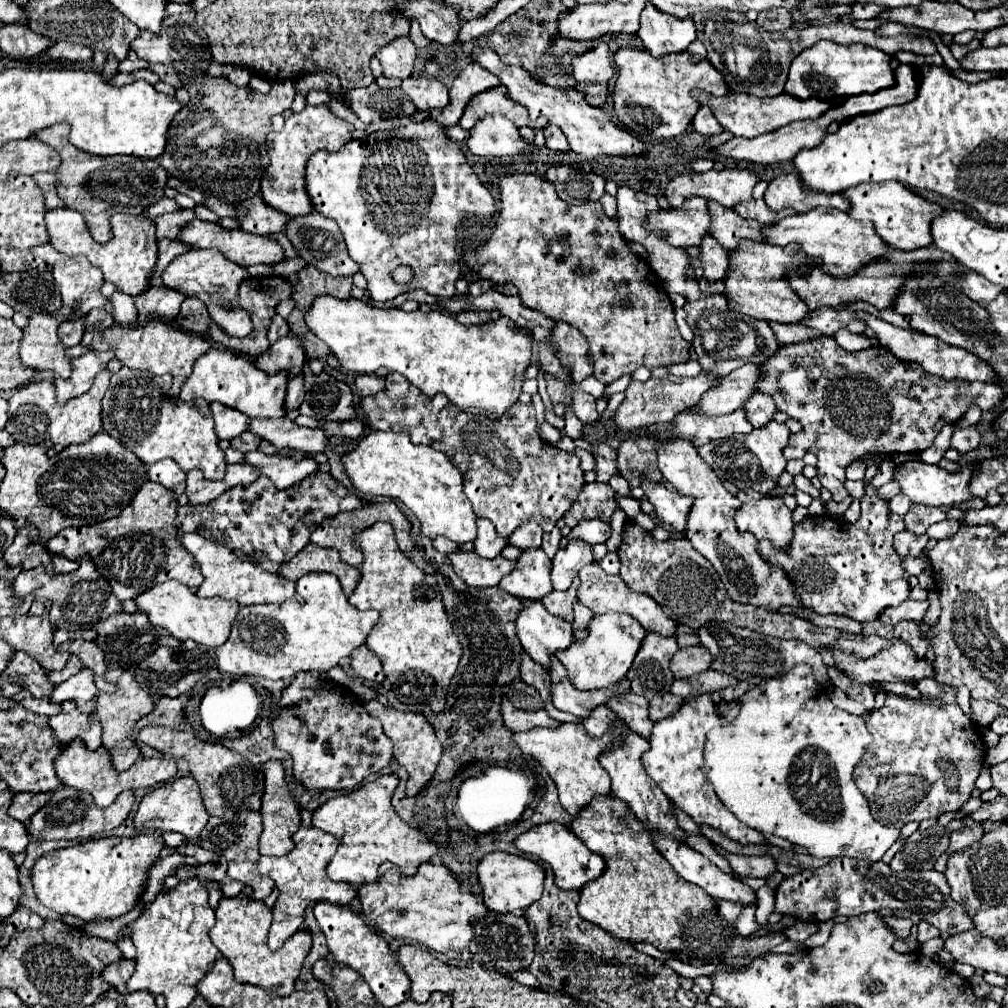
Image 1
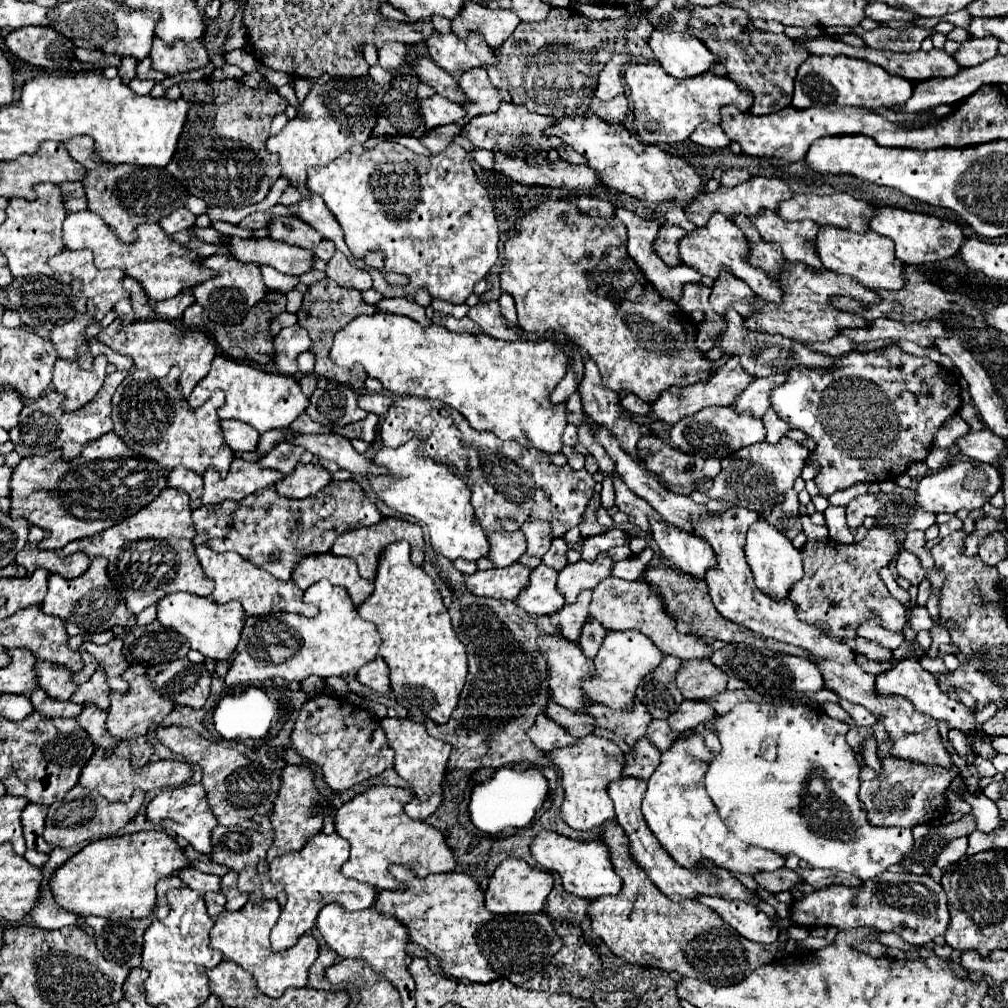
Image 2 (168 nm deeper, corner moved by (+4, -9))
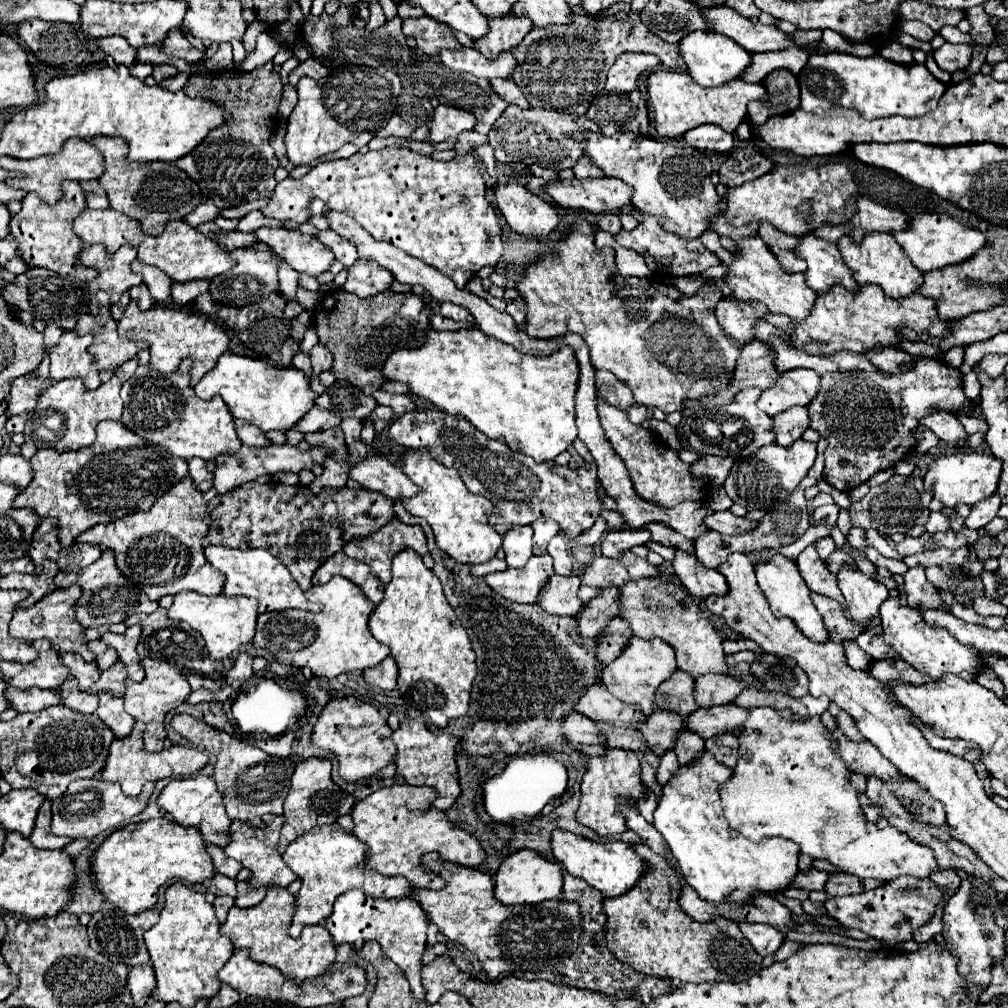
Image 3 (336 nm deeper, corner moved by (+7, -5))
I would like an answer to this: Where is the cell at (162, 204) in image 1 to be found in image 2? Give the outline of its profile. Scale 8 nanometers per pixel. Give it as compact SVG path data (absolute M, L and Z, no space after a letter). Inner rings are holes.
M181 208L181 210L173 212L171 216L163 218L163 220L161 220L161 226L163 226L163 230L165 230L167 234L175 234L175 232L179 232L179 230L185 230L185 228L195 226L195 220L197 220L195 214L191 214L187 208Z

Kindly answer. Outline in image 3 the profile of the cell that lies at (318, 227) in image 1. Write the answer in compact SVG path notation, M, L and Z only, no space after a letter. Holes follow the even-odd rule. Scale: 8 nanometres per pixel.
M356 260L348 268L348 278L342 290L352 292L360 298L368 298L388 290L392 280L394 276L390 276L390 272L386 272L386 268L382 268L380 264L374 264L372 260Z

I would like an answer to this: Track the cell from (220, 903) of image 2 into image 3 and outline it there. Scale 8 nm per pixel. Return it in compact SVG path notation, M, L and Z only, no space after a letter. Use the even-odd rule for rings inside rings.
M218 896L218 898L214 898L212 904L216 910L216 918L222 922L222 920L226 920L228 910L234 906L234 898L232 896Z

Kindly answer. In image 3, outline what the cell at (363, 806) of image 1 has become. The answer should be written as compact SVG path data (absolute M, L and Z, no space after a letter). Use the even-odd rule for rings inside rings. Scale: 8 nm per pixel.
M394 784L380 788L358 800L350 812L354 822L354 836L368 846L364 868L376 870L384 876L404 876L414 888L442 888L442 878L426 872L420 866L420 856L438 852L442 862L454 862L462 866L478 866L486 858L486 852L474 836L456 828L442 810L430 808L434 802L434 788Z

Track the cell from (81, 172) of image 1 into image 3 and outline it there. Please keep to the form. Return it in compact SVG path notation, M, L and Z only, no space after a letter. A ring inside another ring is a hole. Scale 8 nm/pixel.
M94 136L88 140L104 158L104 174L98 178L106 190L110 208L134 218L142 232L158 236L168 220L182 220L186 212L192 212L200 204L200 188L172 162L128 162L126 142L110 136Z

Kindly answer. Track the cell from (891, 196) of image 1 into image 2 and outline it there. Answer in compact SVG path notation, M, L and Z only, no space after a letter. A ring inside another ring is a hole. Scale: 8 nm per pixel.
M877 208L875 218L871 220L871 230L887 236L895 242L895 254L903 264L927 264L935 260L947 260L957 256L963 240L967 238L961 230L961 226L953 220L941 220L937 216L919 214L919 212L907 212L901 208Z

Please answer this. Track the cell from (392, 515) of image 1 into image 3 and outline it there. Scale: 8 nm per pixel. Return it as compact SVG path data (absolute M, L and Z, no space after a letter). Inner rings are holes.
M392 518L392 520L390 520L388 524L384 524L378 532L366 536L366 538L354 538L354 540L346 542L342 550L344 550L346 556L356 558L356 560L368 564L370 570L374 572L374 576L378 576L382 582L388 582L388 580L390 580L390 560L392 560L400 550L404 550L406 546L412 548L412 550L416 550L416 552L422 556L426 568L432 568L432 556L428 554L428 548L426 548L426 536L424 536L422 528L420 528L418 524L414 524L414 526L404 524L404 522L400 522L398 518Z

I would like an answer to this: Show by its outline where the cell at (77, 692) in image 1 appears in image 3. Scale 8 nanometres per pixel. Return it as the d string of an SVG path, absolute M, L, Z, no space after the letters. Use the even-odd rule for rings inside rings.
M116 662L114 666L110 666L108 670L102 672L100 680L94 682L94 684L88 688L88 692L90 692L90 694L98 694L98 692L104 690L104 692L112 694L114 698L116 698L116 696L120 698L122 692L124 692L124 682L126 682L126 670L124 670L124 664Z

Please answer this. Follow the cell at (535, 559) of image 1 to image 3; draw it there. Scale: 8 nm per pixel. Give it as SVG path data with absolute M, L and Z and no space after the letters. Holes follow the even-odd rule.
M552 574L538 594L538 606L556 616L574 616L582 610L582 600L578 600L578 576L558 576Z

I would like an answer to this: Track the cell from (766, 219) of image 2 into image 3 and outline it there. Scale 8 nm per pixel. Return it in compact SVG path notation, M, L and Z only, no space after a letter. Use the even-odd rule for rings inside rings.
M808 232L800 236L794 254L806 262L806 270L802 272L806 286L816 290L818 294L830 290L830 286L834 284L842 284L852 290L858 288L858 284L850 276L850 270L842 262L842 256L834 242L826 242Z

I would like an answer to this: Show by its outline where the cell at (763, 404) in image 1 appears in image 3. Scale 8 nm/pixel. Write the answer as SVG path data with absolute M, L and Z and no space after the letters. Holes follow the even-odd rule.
M790 408L772 416L772 432L776 434L776 444L790 446L808 428L806 408Z

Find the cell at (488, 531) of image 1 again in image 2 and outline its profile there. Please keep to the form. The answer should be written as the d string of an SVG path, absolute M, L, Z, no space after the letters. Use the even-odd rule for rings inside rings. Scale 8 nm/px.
M521 530L493 532L493 534L489 534L489 542L491 542L489 558L495 562L497 568L519 562L519 558L525 554L525 548L527 548L527 540Z

